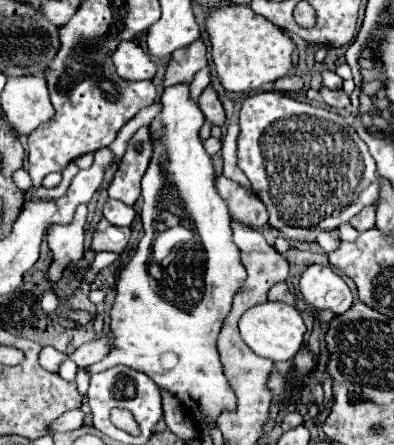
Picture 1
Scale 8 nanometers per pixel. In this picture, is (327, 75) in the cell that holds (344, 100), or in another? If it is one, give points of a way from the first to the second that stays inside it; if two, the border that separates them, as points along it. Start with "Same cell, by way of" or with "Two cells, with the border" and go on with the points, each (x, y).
Two cells, with the border (323, 87), (332, 90), (342, 89)

